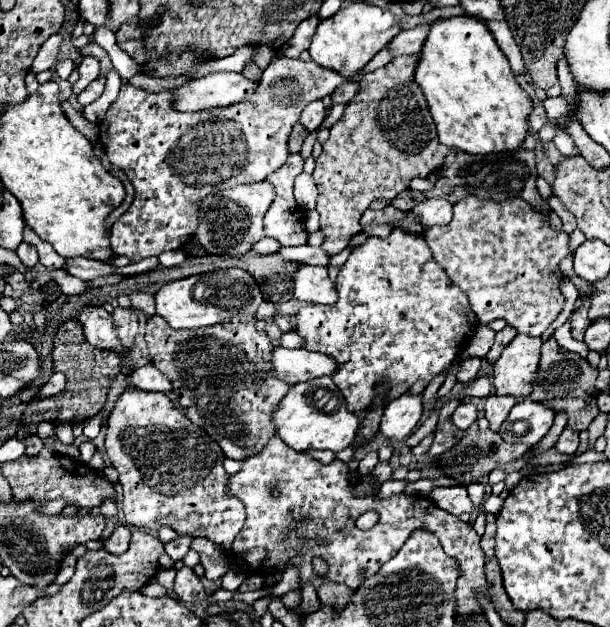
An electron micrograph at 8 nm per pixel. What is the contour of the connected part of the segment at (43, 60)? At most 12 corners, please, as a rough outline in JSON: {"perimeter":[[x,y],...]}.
{"perimeter":[[63,32],[51,34],[33,60],[31,72],[51,70]]}

